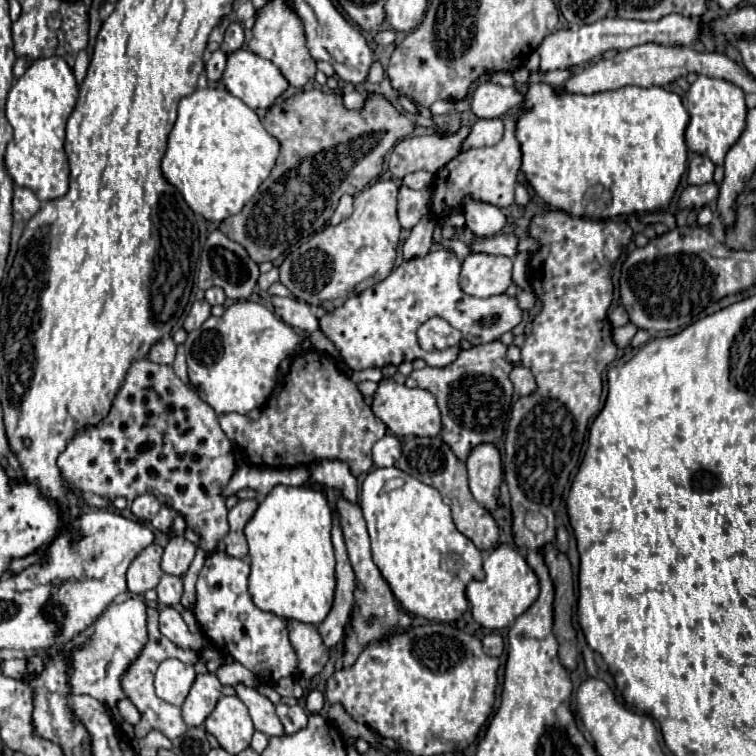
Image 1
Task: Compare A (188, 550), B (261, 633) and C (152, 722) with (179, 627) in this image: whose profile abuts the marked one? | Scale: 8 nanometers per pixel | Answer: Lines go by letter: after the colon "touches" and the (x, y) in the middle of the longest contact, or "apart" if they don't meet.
A: apart
B: touches (204, 636)
C: touches (170, 640)

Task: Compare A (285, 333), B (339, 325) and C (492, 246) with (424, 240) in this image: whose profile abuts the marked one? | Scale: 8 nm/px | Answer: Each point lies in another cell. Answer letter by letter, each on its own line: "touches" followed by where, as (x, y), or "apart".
A: apart
B: touches (420, 256)
C: apart

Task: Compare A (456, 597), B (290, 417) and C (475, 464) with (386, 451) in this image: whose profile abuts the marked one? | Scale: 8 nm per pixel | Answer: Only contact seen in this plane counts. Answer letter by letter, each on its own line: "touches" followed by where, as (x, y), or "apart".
A: touches (385, 466)
B: touches (373, 446)
C: apart

